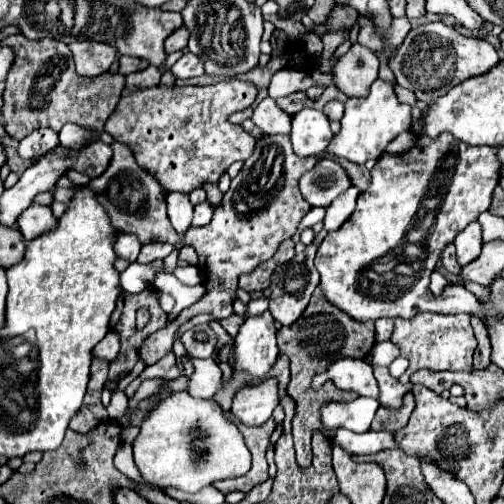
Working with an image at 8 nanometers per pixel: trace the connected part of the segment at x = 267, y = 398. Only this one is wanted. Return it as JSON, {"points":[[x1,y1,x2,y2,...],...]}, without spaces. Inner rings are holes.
{"points":[[269,377,263,379,259,385,243,385,233,395,231,413,245,425,261,425,273,415,273,409,277,405,277,379]]}

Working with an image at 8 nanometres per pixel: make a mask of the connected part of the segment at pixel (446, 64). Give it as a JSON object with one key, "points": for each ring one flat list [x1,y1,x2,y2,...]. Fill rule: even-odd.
{"points":[[437,21,411,29,403,45,397,49,397,55,389,61,389,67,395,73,397,85,411,89,419,101,433,103,451,87,463,83,465,79,487,73,489,69,499,65,499,61,501,57,497,49,485,39,463,37,453,27,447,27,445,23]]}

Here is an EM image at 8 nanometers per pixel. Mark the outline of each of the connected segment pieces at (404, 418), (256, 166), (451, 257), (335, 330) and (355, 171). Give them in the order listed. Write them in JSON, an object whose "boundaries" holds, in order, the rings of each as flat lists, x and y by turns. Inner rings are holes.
{"boundaries":[[[413,393,405,397,405,407,401,407,401,411,389,411,385,409,385,431,389,433,397,433,401,427,405,427,405,423,409,421,409,415,413,411,415,403,413,403]],[[267,135,263,137,261,141,257,141,255,145,255,151,253,155,245,161,241,173,231,181,231,187,229,191,223,195,223,201,219,207,215,207,215,213,213,213,213,219,209,225,205,227,193,227,189,229,181,243,183,245,191,245,197,253,199,253,199,267,201,267,201,275,203,275,203,283,207,285,207,293,201,301,197,301,195,305,184,309,177,318,169,319,167,325,159,331,155,331,153,335,149,335,141,347,139,347,139,359,145,363,145,365,153,365,157,363,159,359,163,359,167,353,171,353,171,347,173,347,173,337,175,337,175,331,182,326,182,317,187,321,193,317,193,315,199,315,199,313,211,313,217,321,233,315,233,297,235,297,235,289,237,289,237,279,241,273,249,273,253,271,259,263,267,261,269,257,275,255,279,243,283,239,289,239,297,233,297,225,299,221,303,219,303,215,311,209,311,205,303,199,301,191,299,191,299,179,303,173,307,173,313,165,317,163,317,157,297,157,291,149,291,141,289,141,289,135]],[[451,243,449,247,445,247,445,253,441,255,441,259,443,259,443,267,445,267,449,273,453,273,453,275,459,277,461,265,457,263,457,257,455,257,455,245,453,245,453,243]],[[317,287,317,293,313,293,311,309,315,309,315,315,309,315,309,311,305,311,305,315,297,323,293,323,293,327,283,327,277,333,279,351,291,359,291,381,287,385,287,395,297,405,297,409,295,409,297,413,292,420,292,437,296,460,301,463,301,467,308,467,312,463,311,438,315,431,321,431,329,441,333,441,333,437,335,437,321,423,321,411,319,411,321,405,329,403,329,401,353,401,359,397,355,393,339,391,337,387,333,387,333,383,325,383,321,389,313,389,311,377,327,371,329,363,333,363,335,359,341,359,341,357,363,359,371,351,371,347,375,345,373,321,359,323,359,321,351,319,349,315,345,315,337,307,329,305,329,301,325,299,325,295,321,293,319,287]],[[325,153,323,157,333,159,333,161,337,161,341,167,345,167,345,171,347,171,347,175,349,175,353,187,357,187,359,191,365,191,365,189,369,187,369,179,371,179,371,175,369,175,369,169,367,169,365,165,351,163,351,161,341,159,341,157,337,157,337,155,331,155,331,153]]]}

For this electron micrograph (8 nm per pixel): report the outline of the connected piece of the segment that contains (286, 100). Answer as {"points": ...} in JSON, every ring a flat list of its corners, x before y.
{"points":[[297,91,297,93,291,93,291,95,287,95,287,97,281,97,281,99,277,99,277,105,283,109,283,111,287,111,289,115,295,115,297,111,301,111,303,107,317,107,317,101,311,101,309,99,309,103,307,103,307,95,303,93,303,91]]}

